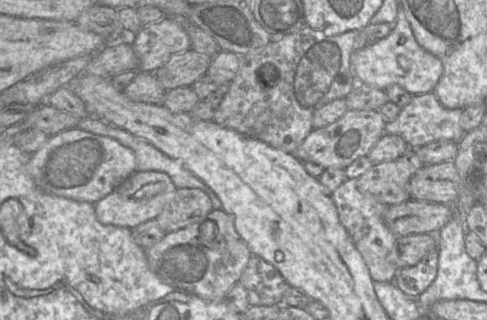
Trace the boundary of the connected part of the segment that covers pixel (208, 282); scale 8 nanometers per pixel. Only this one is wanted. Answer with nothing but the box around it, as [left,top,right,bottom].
[145,209,252,302]

